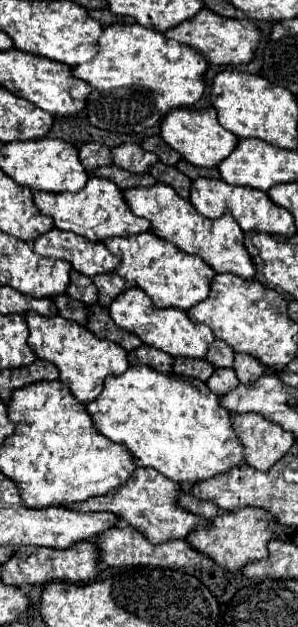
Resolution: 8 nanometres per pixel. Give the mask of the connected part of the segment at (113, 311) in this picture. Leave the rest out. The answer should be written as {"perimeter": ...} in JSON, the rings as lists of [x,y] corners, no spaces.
{"perimeter":[[[127,289],[125,293],[121,293],[109,307],[109,315],[115,321],[117,327],[123,327],[125,331],[135,333],[145,345],[151,345],[155,349],[165,351],[171,357],[193,357],[193,359],[201,359],[207,353],[207,347],[213,343],[215,335],[211,331],[211,327],[207,325],[199,325],[199,323],[191,323],[187,313],[181,309],[159,309],[153,305],[153,301],[139,289]]]}

